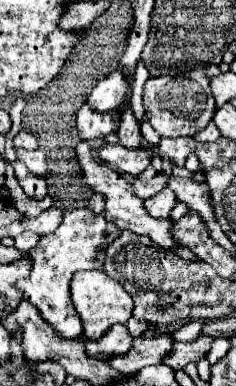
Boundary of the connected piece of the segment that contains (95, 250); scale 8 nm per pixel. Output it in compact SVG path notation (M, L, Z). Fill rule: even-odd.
M76 209L66 211L60 227L54 233L40 237L40 243L32 251L28 251L34 265L30 277L20 281L20 291L24 293L24 299L40 311L42 319L62 339L80 339L82 335L80 315L76 315L70 299L72 275L82 269L102 269L106 249L118 235L120 229L106 221L104 215L94 215L90 209Z

